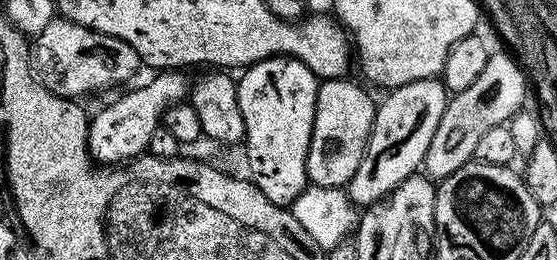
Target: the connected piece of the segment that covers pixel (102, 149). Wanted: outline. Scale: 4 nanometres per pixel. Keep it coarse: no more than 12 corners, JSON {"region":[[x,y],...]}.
{"region":[[163,69],[90,116],[99,165],[141,156],[159,118],[189,87]]}

